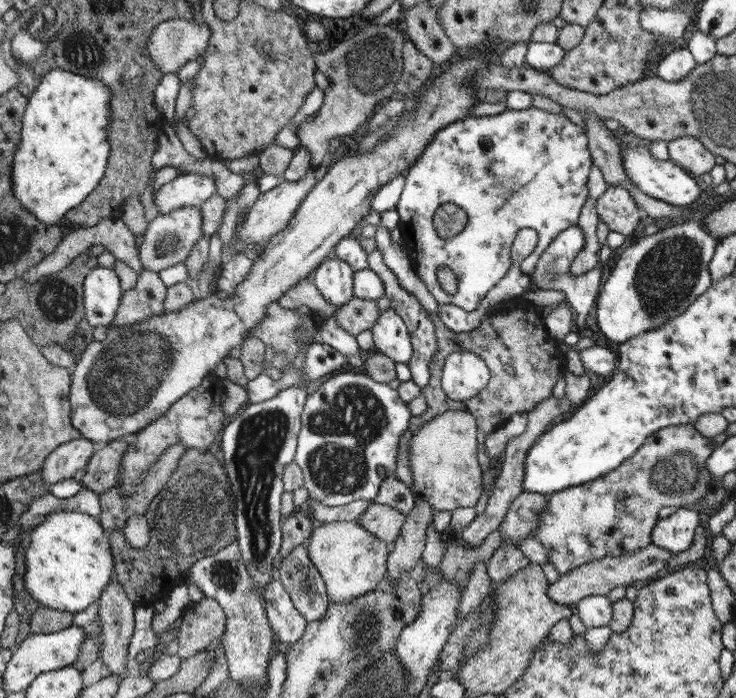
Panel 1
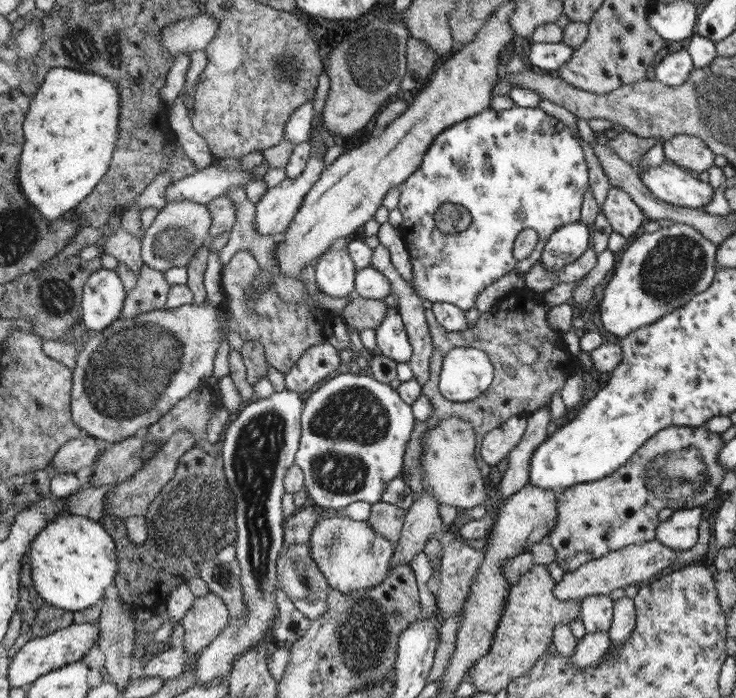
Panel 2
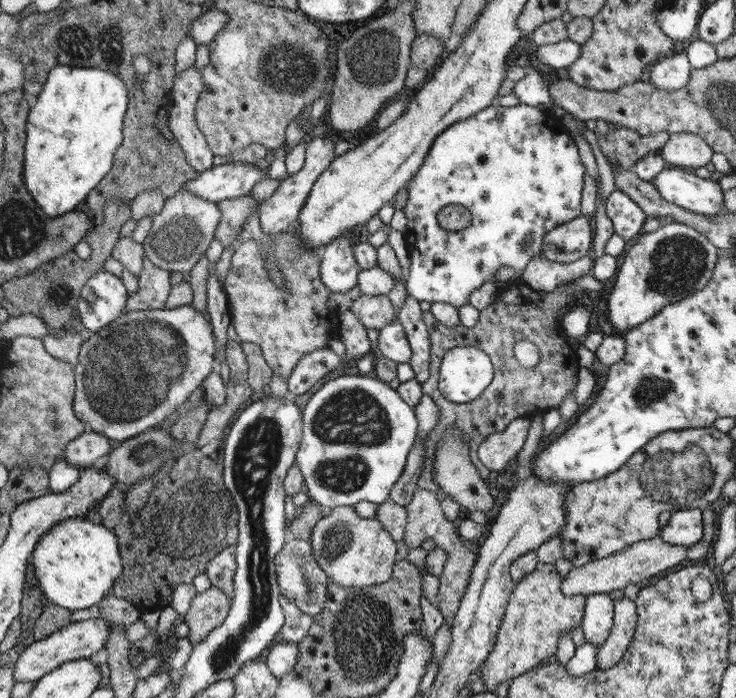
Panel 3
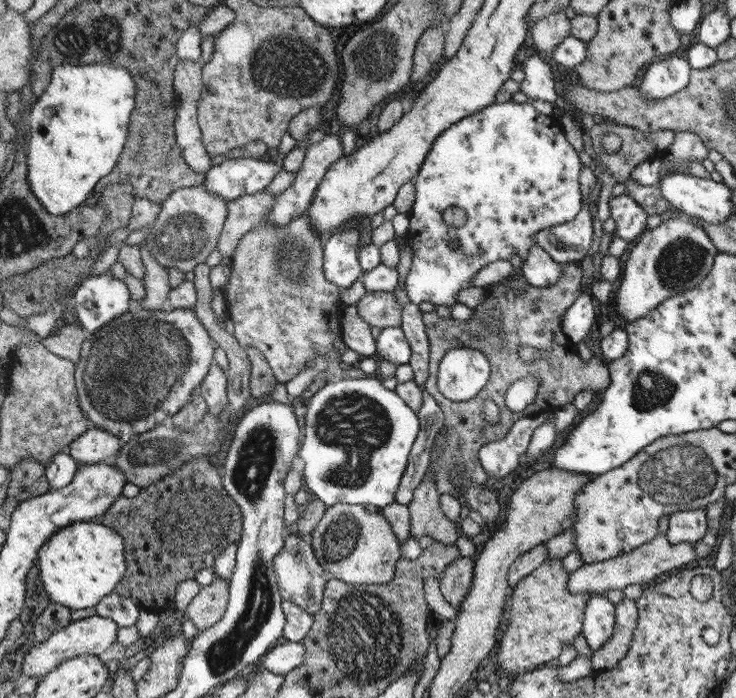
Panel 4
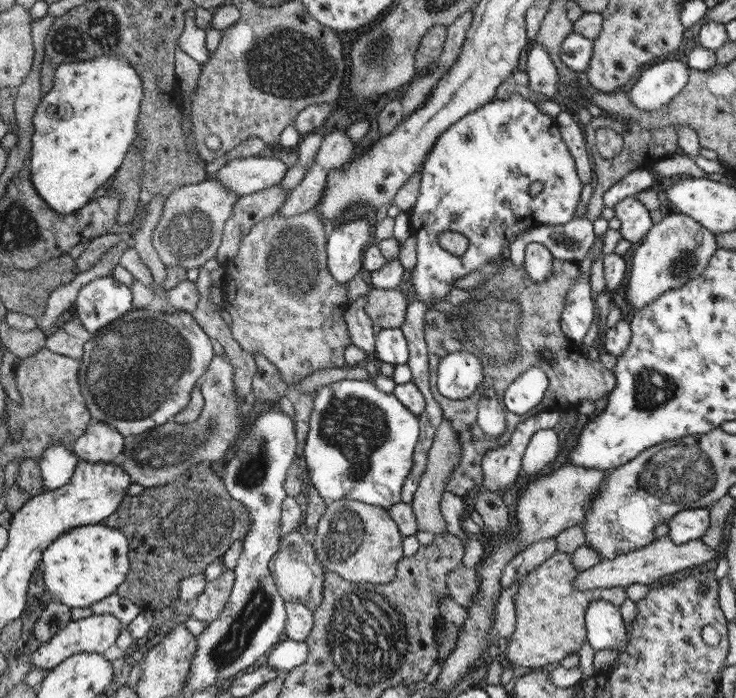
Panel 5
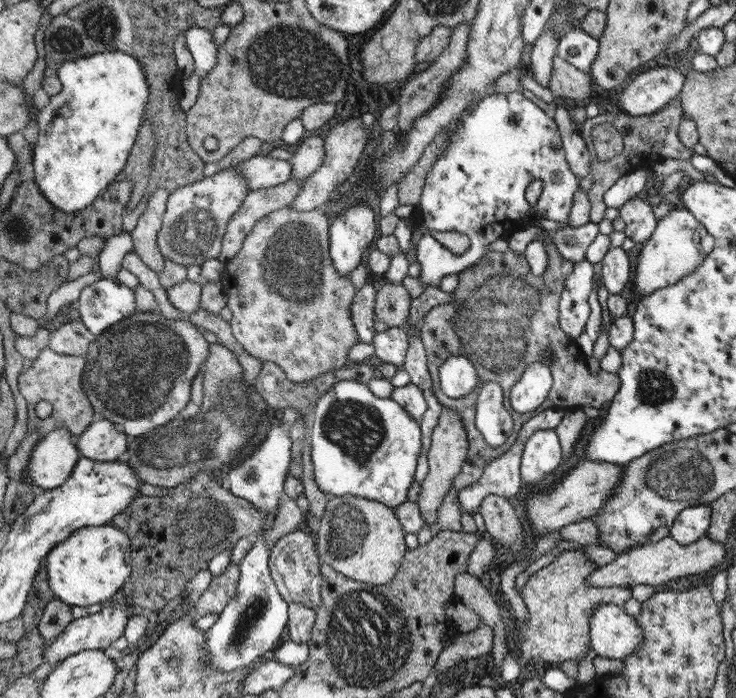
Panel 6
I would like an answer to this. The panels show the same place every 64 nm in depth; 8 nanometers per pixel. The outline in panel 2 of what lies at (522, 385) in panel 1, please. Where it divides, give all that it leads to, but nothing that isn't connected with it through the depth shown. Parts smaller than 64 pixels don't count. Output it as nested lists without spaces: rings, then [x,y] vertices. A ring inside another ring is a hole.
[[[515,290],[507,294],[505,302],[499,300],[487,314],[481,314],[477,328],[477,338],[473,328],[449,332],[445,330],[433,316],[431,310],[425,310],[425,322],[429,324],[429,334],[433,342],[433,354],[429,358],[429,380],[421,386],[421,392],[429,398],[433,414],[427,424],[415,422],[411,438],[407,442],[405,454],[403,454],[403,472],[411,474],[407,480],[407,486],[411,492],[421,494],[427,492],[423,486],[423,470],[421,470],[421,456],[423,456],[423,436],[425,432],[437,428],[443,420],[459,418],[463,422],[469,422],[471,432],[475,436],[475,444],[483,442],[483,436],[495,428],[501,428],[511,416],[529,416],[537,412],[543,406],[551,406],[553,396],[561,396],[561,390],[565,386],[565,380],[571,376],[575,368],[575,346],[573,342],[561,334],[557,328],[551,328],[547,324],[547,312],[551,310],[549,304],[543,302],[541,294],[531,294],[529,290]],[[485,334],[499,334],[499,338],[485,338]],[[451,348],[477,348],[487,354],[491,368],[493,368],[493,380],[485,388],[481,396],[477,396],[471,402],[449,402],[443,400],[439,392],[439,370],[443,364],[445,354]]]

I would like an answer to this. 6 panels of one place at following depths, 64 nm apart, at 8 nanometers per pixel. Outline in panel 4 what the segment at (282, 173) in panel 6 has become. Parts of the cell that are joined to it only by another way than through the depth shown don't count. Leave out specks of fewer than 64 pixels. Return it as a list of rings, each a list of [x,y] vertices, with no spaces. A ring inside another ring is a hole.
[[[223,158],[219,166],[205,174],[205,186],[217,192],[223,200],[237,200],[247,194],[265,190],[277,174],[283,170],[281,164],[269,162],[267,158]]]

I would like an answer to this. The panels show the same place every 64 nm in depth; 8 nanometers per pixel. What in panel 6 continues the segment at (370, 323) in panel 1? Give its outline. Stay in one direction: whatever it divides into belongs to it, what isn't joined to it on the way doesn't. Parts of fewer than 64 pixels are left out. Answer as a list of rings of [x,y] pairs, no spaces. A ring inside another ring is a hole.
[[[381,282],[377,286],[375,308],[379,320],[391,324],[393,328],[401,328],[411,312],[411,298],[401,282]]]

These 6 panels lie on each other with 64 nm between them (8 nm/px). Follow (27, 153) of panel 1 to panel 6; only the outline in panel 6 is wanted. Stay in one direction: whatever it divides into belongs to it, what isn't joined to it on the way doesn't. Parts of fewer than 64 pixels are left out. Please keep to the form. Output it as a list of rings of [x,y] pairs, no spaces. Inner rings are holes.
[[[99,52],[95,56],[67,62],[59,68],[59,80],[63,82],[61,92],[51,96],[35,116],[39,136],[33,146],[31,164],[35,184],[43,196],[63,212],[79,212],[99,200],[103,192],[121,178],[121,170],[127,166],[131,148],[137,144],[151,90],[143,66],[125,52]]]

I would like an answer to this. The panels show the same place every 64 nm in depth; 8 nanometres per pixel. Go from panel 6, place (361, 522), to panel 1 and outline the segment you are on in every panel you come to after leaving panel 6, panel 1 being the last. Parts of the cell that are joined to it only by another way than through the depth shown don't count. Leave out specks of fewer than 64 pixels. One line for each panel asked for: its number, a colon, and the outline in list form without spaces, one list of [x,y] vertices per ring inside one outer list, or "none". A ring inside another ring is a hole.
1: [[[321,522],[315,524],[307,546],[307,554],[321,578],[325,580],[329,600],[351,600],[365,592],[375,590],[381,578],[387,578],[387,558],[391,546],[369,534],[359,522]]]
2: [[[337,510],[333,516],[321,518],[315,524],[309,538],[309,546],[315,564],[327,578],[327,584],[341,592],[367,590],[381,584],[389,576],[391,558],[397,552],[395,546],[391,546],[387,538],[377,534],[377,530],[367,520],[349,520],[343,510]]]
3: [[[335,506],[327,510],[327,514],[313,526],[311,530],[311,546],[315,550],[315,560],[327,572],[329,582],[335,582],[339,586],[379,586],[391,580],[393,566],[399,560],[399,546],[395,544],[395,538],[387,534],[383,524],[377,518],[359,518],[353,506]]]
4: [[[337,502],[325,510],[313,534],[307,538],[311,538],[311,546],[315,548],[315,556],[323,570],[345,584],[385,586],[395,578],[395,566],[401,558],[401,542],[395,538],[391,522],[383,516],[383,508],[369,512],[363,504]]]
5: [[[341,498],[329,502],[323,518],[313,528],[311,540],[315,546],[315,554],[319,554],[319,560],[323,560],[323,568],[343,576],[345,580],[351,580],[353,584],[389,584],[391,580],[395,580],[399,560],[403,558],[403,534],[391,518],[389,508],[377,504],[363,504],[359,500]]]

